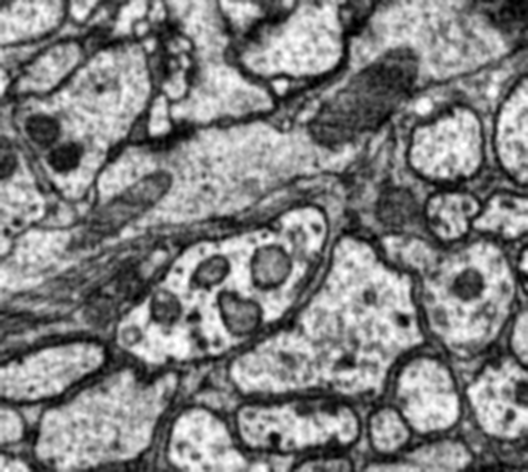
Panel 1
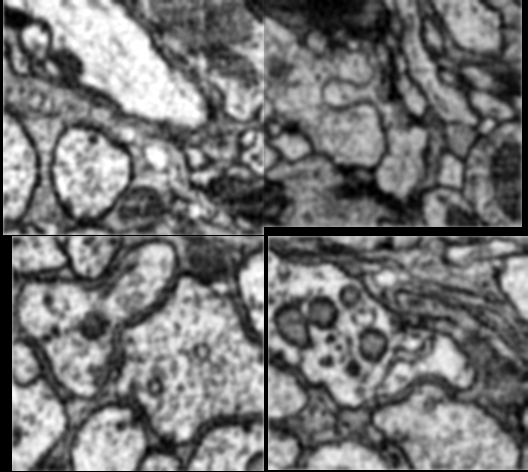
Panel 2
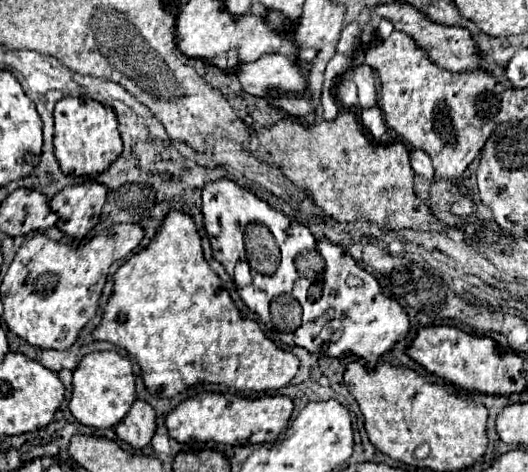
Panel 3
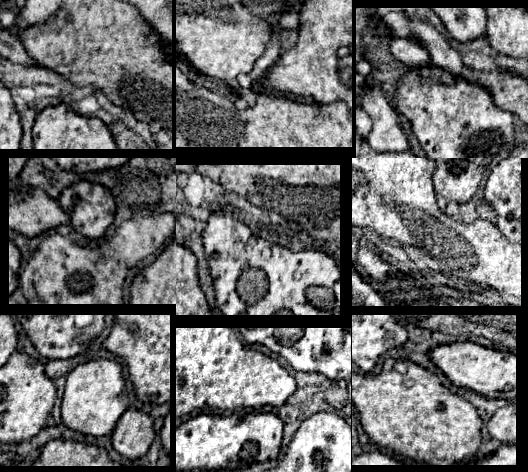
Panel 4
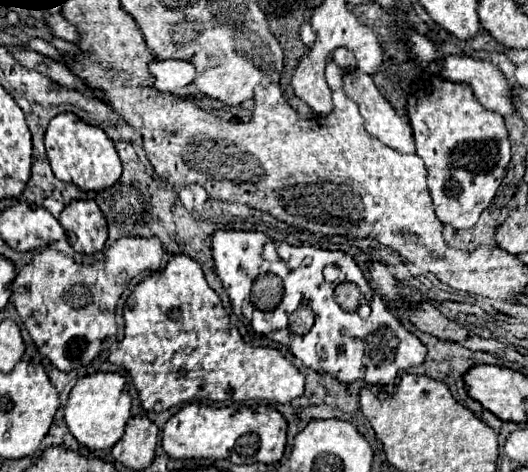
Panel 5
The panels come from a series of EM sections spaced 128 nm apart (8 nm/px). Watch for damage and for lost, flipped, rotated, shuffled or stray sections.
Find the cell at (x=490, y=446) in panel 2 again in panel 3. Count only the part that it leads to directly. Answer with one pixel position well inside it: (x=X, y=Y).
(x=400, y=409)

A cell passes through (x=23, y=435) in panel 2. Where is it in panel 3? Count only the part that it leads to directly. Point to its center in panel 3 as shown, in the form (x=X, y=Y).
(x=10, y=399)

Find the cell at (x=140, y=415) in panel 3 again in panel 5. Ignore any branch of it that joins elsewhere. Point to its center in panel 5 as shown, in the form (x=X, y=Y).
(x=136, y=448)

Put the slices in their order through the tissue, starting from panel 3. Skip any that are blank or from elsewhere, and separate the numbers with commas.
3, 1, 4, 5, 2

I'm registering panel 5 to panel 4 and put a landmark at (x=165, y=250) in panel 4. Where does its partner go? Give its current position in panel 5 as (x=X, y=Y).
(x=153, y=270)

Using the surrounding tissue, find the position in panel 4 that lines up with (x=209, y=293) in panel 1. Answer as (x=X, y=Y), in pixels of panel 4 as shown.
(x=304, y=300)

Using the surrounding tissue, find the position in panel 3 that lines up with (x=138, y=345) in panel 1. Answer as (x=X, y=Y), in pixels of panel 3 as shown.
(x=389, y=347)

